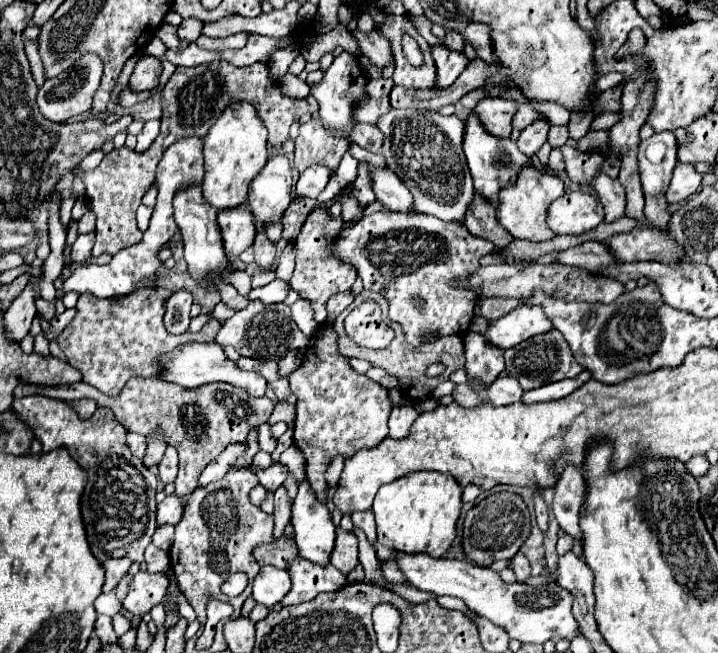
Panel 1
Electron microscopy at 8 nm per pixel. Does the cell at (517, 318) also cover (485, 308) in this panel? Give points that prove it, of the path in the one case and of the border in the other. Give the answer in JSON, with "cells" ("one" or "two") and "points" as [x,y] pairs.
{"cells":"two","points":[[490,321],[503,317],[522,303]]}

